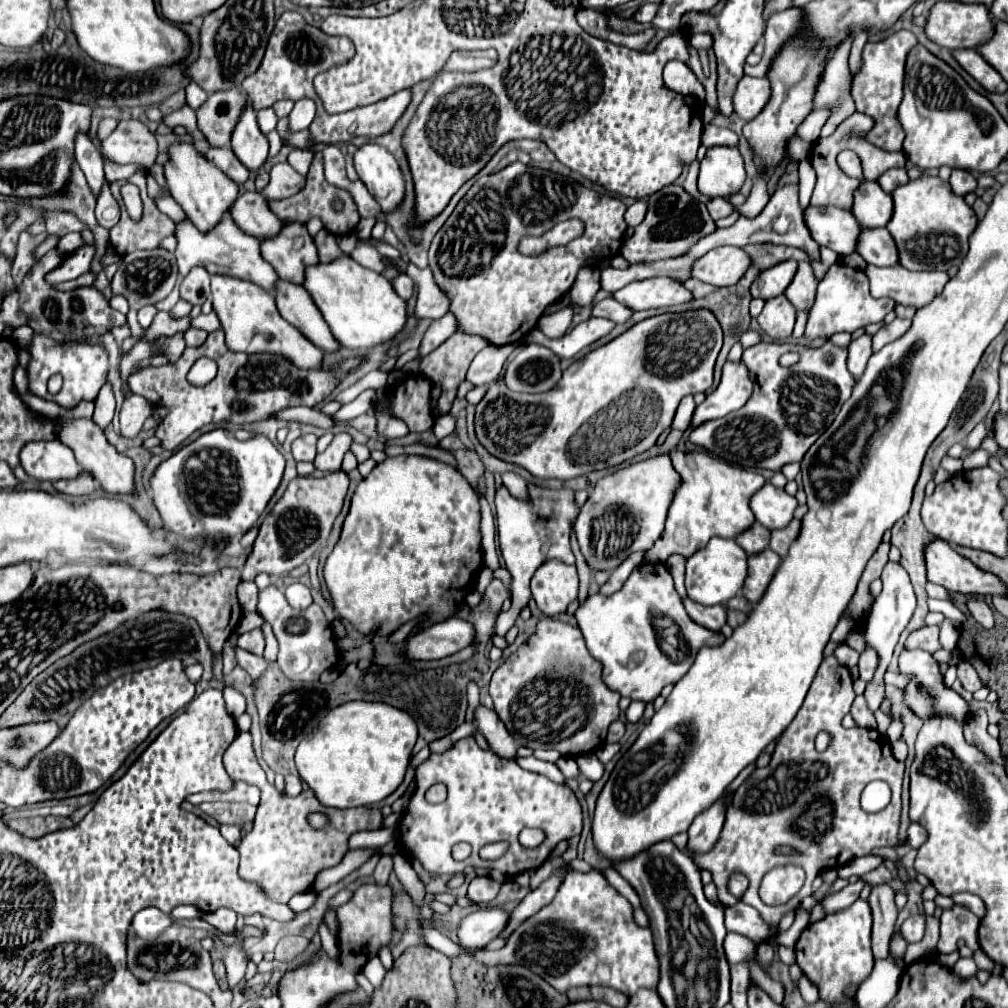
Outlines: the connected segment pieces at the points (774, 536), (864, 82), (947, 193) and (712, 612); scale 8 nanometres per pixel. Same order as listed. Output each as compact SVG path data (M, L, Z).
M791 520L785 528L771 530L769 548L783 558L785 552L787 552L787 548L789 548L789 544L793 542L793 538L797 538L797 532L799 532L799 520Z
M909 30L891 34L881 42L867 42L863 50L863 68L853 80L851 96L855 108L861 114L867 114L875 120L875 126L867 134L867 140L885 152L901 152L905 132L897 120L897 108L903 100L903 80L905 80L905 62L909 52L917 46L917 38Z
M923 174L915 180L909 180L903 186L897 186L893 192L893 216L887 224L887 230L891 232L897 252L899 252L899 266L907 270L949 270L951 264L959 266L967 254L967 238L977 226L977 216L971 206L965 204L965 200L957 194L953 194L949 182L943 182L939 176Z
M683 598L683 606L689 618L699 626L705 626L709 630L721 630L721 626L725 624L725 606L703 606L689 598Z

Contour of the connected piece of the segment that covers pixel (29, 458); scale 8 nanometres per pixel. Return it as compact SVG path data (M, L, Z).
M59 440L51 442L29 442L21 448L21 466L35 480L51 480L57 482L61 478L71 478L81 472L71 448L61 444Z

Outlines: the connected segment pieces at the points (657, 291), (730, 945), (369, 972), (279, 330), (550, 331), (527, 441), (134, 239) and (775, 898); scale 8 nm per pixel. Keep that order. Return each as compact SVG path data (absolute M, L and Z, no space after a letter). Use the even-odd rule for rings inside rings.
M651 278L641 282L631 282L621 290L611 294L617 302L625 304L627 308L635 310L651 310L661 306L673 306L689 302L693 296L685 290L683 284L673 284L673 280L665 278Z
M727 934L723 946L731 964L737 964L737 960L743 960L745 956L755 956L755 944L751 940L745 940L745 936Z
M375 956L375 958L371 958L371 960L367 960L367 964L361 968L361 972L363 972L363 976L373 984L373 988L379 988L381 986L381 980L385 978L385 968L383 968L383 964L381 964L381 960Z
M211 276L211 292L213 292L213 310L225 330L227 346L233 352L281 352L297 364L297 368L319 368L323 362L323 354L317 346L313 346L293 324L281 318L277 306L273 304L273 296L257 284L231 278L231 276Z
M571 306L569 308L561 308L561 312L555 312L553 316L543 316L539 320L539 330L549 336L549 338L559 338L567 332L569 324L571 324Z
M699 308L699 310L687 310L687 312L679 312L679 314L659 314L653 318L645 318L641 322L637 322L635 326L631 326L629 330L625 330L623 334L619 334L617 338L613 338L611 342L599 346L597 350L589 352L587 356L575 360L561 376L561 380L547 392L543 394L517 394L517 392L509 392L509 388L505 388L505 382L491 382L487 388L485 398L477 404L477 414L475 414L475 432L479 442L497 458L505 460L505 462L515 462L519 466L523 466L525 470L529 470L533 476L537 478L559 478L559 480L571 480L583 474L589 474L593 470L607 470L613 466L619 466L621 462L649 450L651 446L655 446L657 438L661 436L663 430L671 428L675 410L681 402L683 396L687 394L697 394L697 392L707 392L713 386L713 366L717 360L717 354L721 350L723 344L723 332L721 326L717 322L717 318L713 316L711 310L707 308Z
M137 172L131 176L131 182L139 186L141 198L143 198L143 218L139 222L131 220L121 197L121 186L123 182L113 182L113 196L121 209L121 220L111 228L111 240L113 248L123 256L135 250L151 250L157 248L159 242L165 236L172 236L175 233L175 223L169 216L161 214L155 206L155 202L147 196L147 186L145 186L145 172Z
M789 864L773 868L763 876L759 896L765 904L785 904L785 900L801 890L805 878L805 872L800 866Z

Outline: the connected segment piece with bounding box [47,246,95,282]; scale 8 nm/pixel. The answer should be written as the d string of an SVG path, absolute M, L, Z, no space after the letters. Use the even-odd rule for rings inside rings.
M83 246L79 248L77 252L73 252L71 256L65 258L65 262L53 270L47 280L49 282L67 282L67 280L75 280L79 278L81 274L85 274L91 266L91 260L93 260L93 246Z

